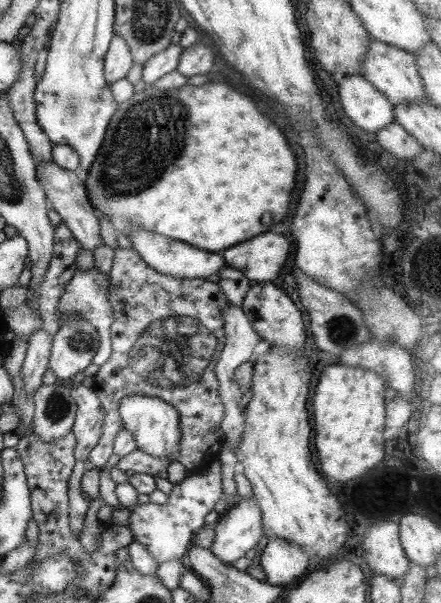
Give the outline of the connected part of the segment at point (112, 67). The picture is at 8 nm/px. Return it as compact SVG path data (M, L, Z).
M114 34L106 54L104 54L103 75L107 83L116 82L120 78L125 78L126 72L132 66L132 55L128 51L128 45L120 36Z

